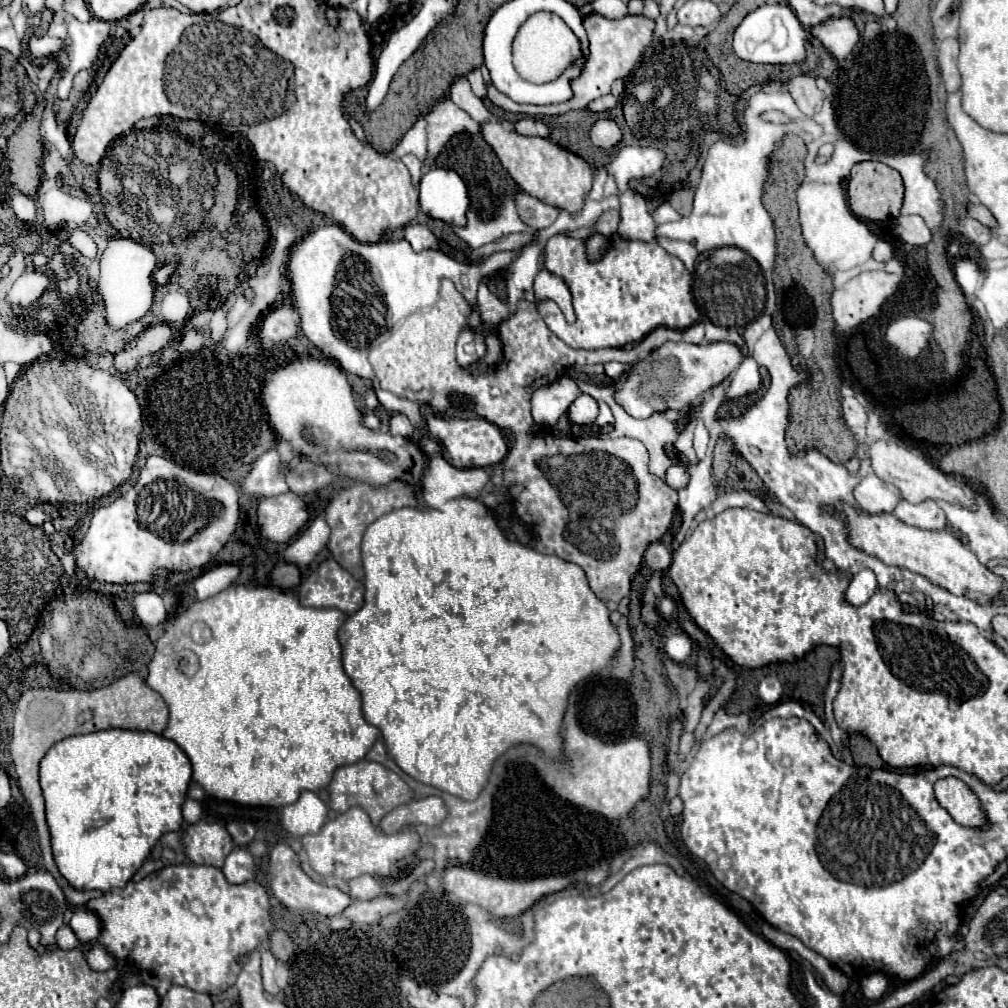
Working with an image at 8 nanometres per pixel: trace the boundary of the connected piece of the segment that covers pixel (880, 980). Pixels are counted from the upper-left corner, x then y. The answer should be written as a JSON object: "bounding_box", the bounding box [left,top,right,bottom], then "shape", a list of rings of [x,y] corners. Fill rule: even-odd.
{"bounding_box":[863,972,889,1001],"shape":[[[882,972],[866,975],[863,980],[863,995],[870,1001],[880,1000],[889,984],[889,978]]]}

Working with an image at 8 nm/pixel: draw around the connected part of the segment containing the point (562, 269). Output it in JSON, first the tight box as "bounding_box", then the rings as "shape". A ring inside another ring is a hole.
{"bounding_box":[537,235,699,349],"shape":[[[553,235],[545,245],[545,269],[549,269],[555,275],[561,275],[569,291],[573,295],[573,309],[575,309],[575,323],[567,323],[565,315],[557,307],[555,301],[539,301],[537,311],[547,323],[547,327],[569,347],[581,347],[581,349],[601,349],[601,347],[625,347],[629,343],[639,343],[645,335],[649,335],[657,327],[669,327],[675,331],[683,331],[697,323],[699,311],[691,297],[691,273],[685,269],[685,265],[669,255],[663,247],[657,243],[641,243],[641,241],[623,241],[623,239],[611,239],[605,255],[597,263],[589,263],[585,255],[585,243],[581,239],[571,239],[565,235]]]}

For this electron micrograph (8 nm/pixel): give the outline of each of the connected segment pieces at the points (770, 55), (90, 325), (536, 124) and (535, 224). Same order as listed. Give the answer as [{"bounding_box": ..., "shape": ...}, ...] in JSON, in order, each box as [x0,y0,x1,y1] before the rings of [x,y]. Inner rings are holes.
[{"bounding_box":[733,3,807,65],"shape":[[[767,3],[757,7],[741,21],[733,35],[733,51],[737,57],[765,65],[791,65],[805,61],[805,43],[807,31],[785,3]]]},{"bounding_box":[75,301,149,355],"shape":[[[97,301],[97,309],[85,313],[75,329],[75,339],[87,353],[105,355],[105,353],[119,353],[129,341],[133,341],[141,331],[149,327],[149,319],[141,319],[127,329],[115,331],[105,323],[101,301]]]},{"bounding_box":[513,119,549,137],"shape":[[[521,119],[513,125],[513,129],[519,135],[527,135],[527,137],[547,137],[549,135],[549,127],[535,119]]]},{"bounding_box":[513,191,559,231],"shape":[[[515,191],[513,201],[517,205],[517,213],[519,213],[521,221],[525,225],[533,227],[535,231],[541,231],[541,229],[549,227],[559,215],[559,211],[555,207],[551,207],[547,203],[541,203],[541,201],[537,201],[537,199],[521,193],[521,191]]]}]

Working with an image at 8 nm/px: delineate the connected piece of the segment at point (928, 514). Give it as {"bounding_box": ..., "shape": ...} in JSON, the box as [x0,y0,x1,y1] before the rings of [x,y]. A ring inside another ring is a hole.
{"bounding_box":[893,501,947,529],"shape":[[[899,501],[893,513],[907,525],[919,529],[945,529],[947,517],[943,509],[935,501],[921,501],[921,503],[907,503]]]}

